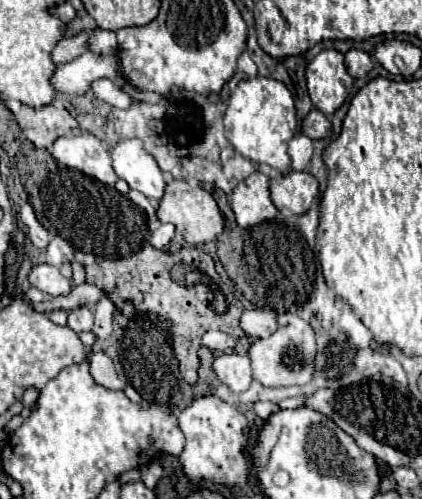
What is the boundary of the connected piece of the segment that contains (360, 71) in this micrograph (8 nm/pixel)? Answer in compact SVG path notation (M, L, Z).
M350 49L346 53L346 69L348 73L358 79L358 77L364 77L370 69L374 67L370 55L366 51L360 51L360 49Z

